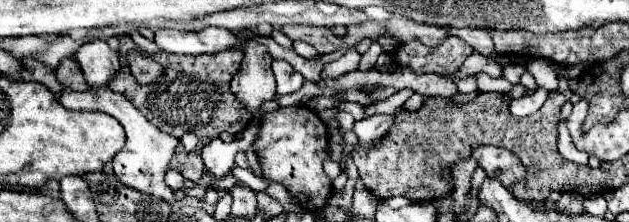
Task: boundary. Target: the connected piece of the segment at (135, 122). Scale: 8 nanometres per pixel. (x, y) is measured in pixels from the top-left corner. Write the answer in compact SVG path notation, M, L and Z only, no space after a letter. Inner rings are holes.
M62 88L58 94L58 102L68 108L68 110L92 110L92 112L104 112L104 114L110 114L114 116L122 128L126 130L126 144L122 148L122 152L118 152L112 160L114 164L114 174L118 176L118 180L122 180L122 184L130 186L130 188L138 188L140 192L146 192L146 194L152 194L156 198L162 198L166 202L174 202L174 194L172 190L166 186L164 182L164 174L168 170L168 162L172 160L174 156L174 150L178 146L178 140L170 134L164 134L160 132L154 124L150 124L150 120L146 120L136 108L134 104L130 104L130 100L126 100L126 96L122 94L116 94L112 92L110 88L90 88L90 90L84 90L84 92L76 92L76 90L70 90L70 88Z

